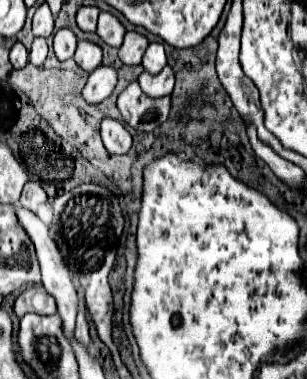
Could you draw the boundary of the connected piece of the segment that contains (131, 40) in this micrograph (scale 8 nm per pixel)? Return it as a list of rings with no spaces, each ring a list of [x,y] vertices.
[[[127,32],[125,34],[125,40],[123,40],[123,46],[119,48],[119,58],[123,64],[141,64],[141,58],[143,58],[143,52],[147,50],[149,46],[149,40],[139,34],[139,32]]]

